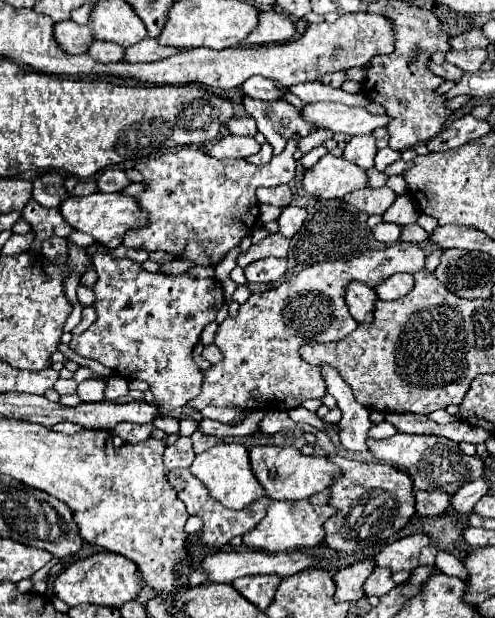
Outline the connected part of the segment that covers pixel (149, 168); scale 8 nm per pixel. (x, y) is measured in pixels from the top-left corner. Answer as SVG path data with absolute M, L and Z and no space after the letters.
M288 142L286 150L280 156L272 156L272 160L264 166L254 166L246 160L216 160L216 158L208 158L208 154L202 150L192 150L192 148L184 148L184 150L151 159L150 162L136 164L136 170L144 174L144 182L148 184L148 190L136 198L142 202L140 206L146 206L152 218L152 226L146 226L144 230L132 230L132 234L124 238L124 246L146 248L148 252L164 250L184 260L192 256L194 264L216 266L234 246L240 244L240 240L246 234L254 230L258 214L260 214L256 194L254 194L256 188L288 184L294 178L296 160L292 158L292 154L296 148L298 148L298 142Z

